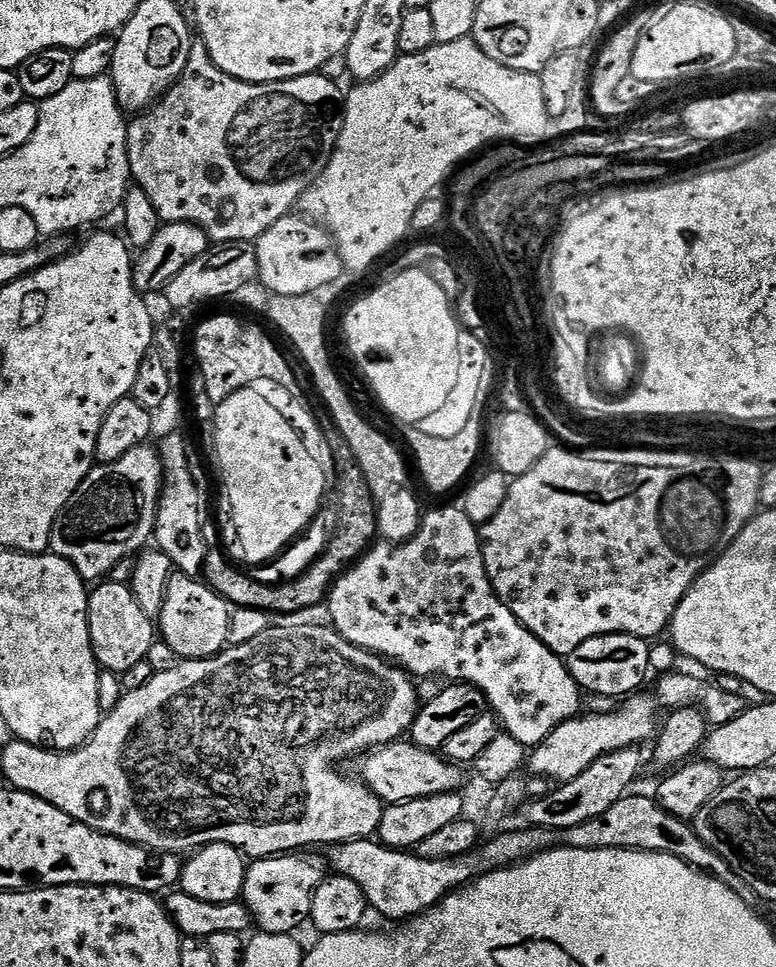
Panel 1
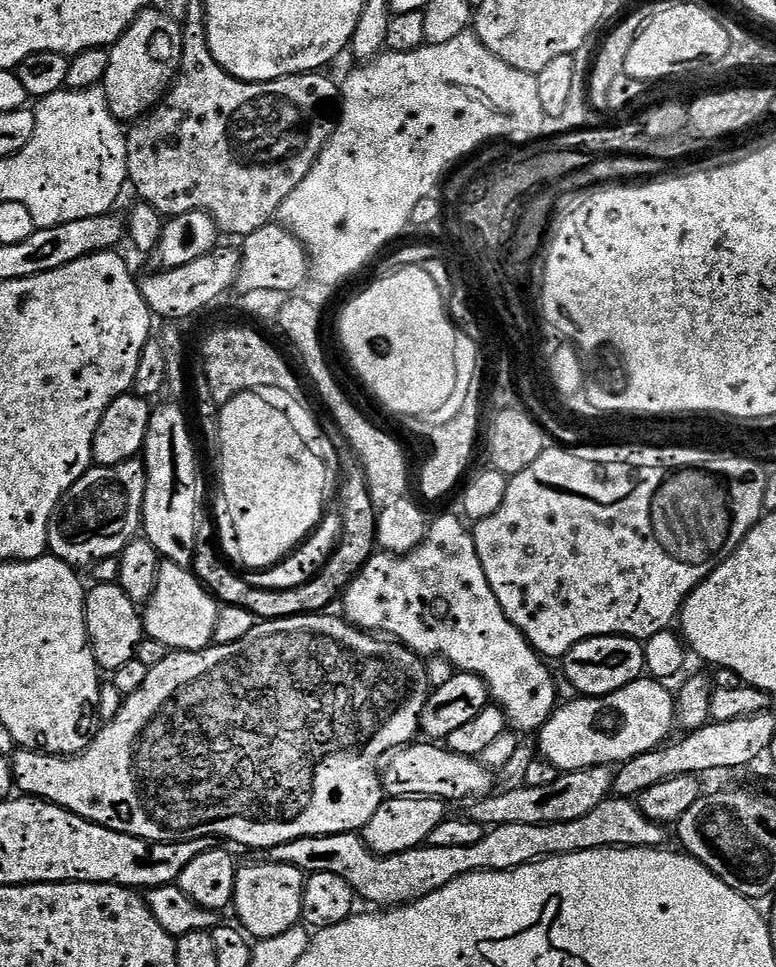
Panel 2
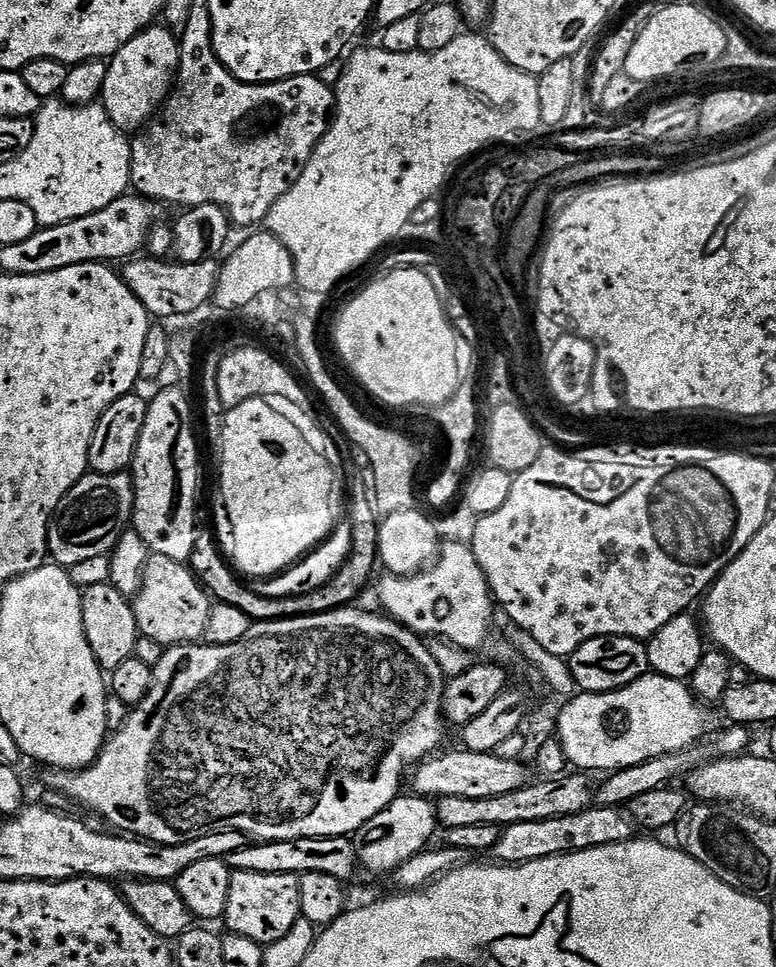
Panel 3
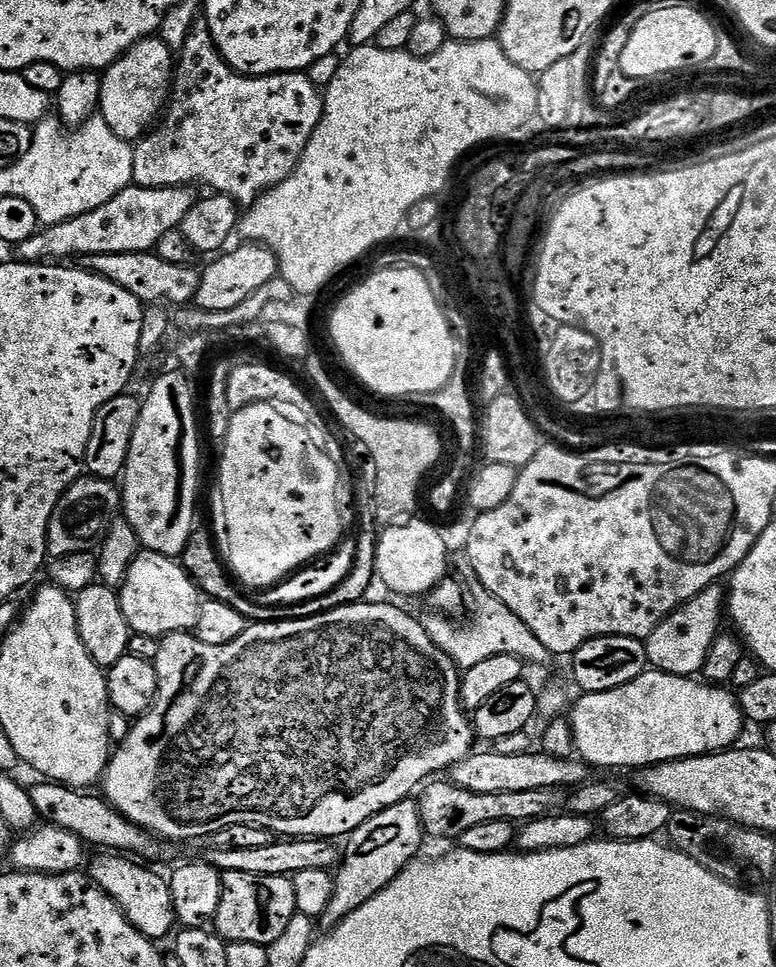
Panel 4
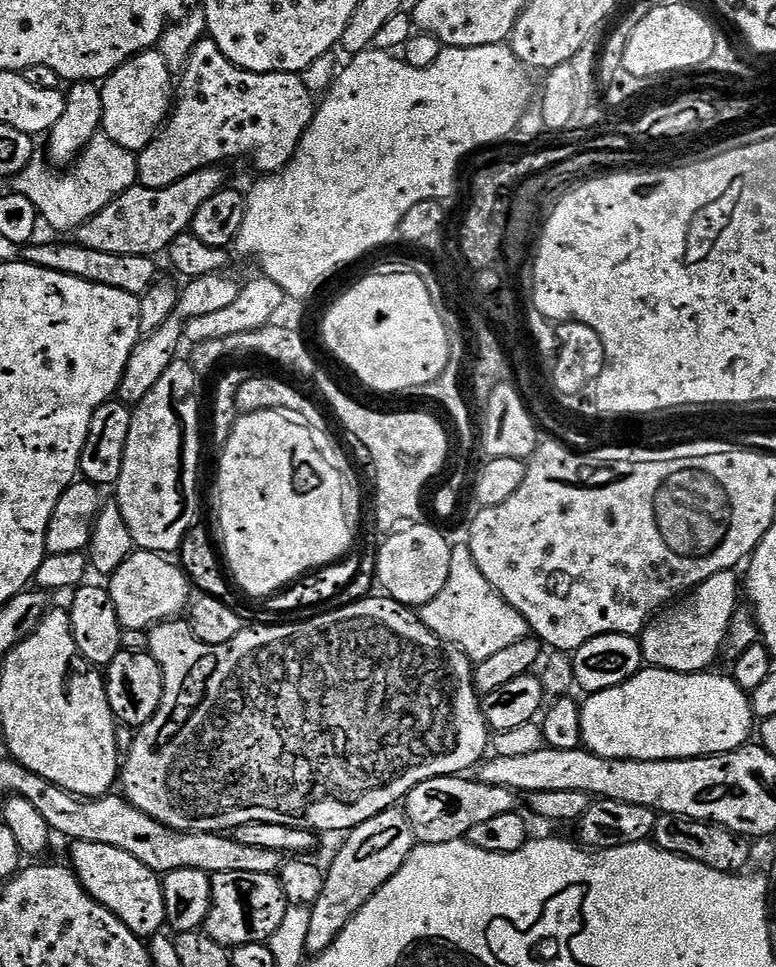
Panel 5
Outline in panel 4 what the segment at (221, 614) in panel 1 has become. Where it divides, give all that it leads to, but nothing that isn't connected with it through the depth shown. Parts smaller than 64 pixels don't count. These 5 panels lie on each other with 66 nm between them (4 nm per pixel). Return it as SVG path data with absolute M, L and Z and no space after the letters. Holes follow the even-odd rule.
M147 550L141 551L124 576L124 584L118 591L122 614L126 614L126 622L133 633L163 638L175 632L192 632L196 627L202 593L195 582L188 577L188 571L184 568L183 563L177 562L173 557Z

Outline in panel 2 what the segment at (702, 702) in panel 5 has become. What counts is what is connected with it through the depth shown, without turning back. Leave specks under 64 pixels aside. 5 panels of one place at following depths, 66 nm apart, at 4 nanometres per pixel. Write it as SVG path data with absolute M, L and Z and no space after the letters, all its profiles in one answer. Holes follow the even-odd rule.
M641 678L630 682L622 690L609 696L577 698L561 703L538 733L539 755L550 761L560 771L581 772L583 768L623 766L628 761L661 747L669 739L672 727L678 724L678 700L668 689L667 683L653 678Z

